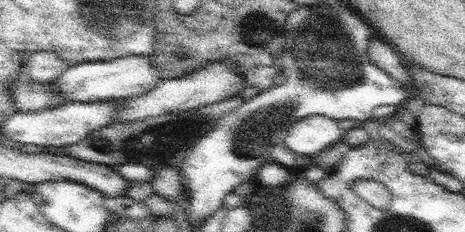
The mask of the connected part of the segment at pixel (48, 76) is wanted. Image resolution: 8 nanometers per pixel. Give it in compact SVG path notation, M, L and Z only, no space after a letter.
M38 51L30 54L29 60L25 63L25 68L32 81L40 84L51 84L71 67L66 60L63 60L55 52Z

